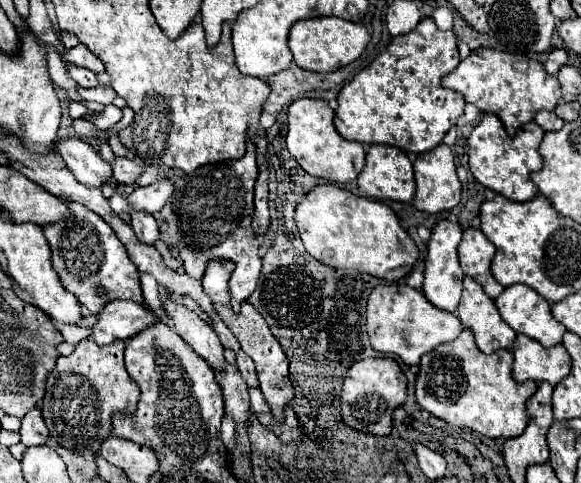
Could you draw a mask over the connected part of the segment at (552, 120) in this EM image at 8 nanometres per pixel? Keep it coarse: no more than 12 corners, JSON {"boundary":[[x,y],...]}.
{"boundary":[[539,111],[535,123],[545,131],[557,131],[563,121],[555,113]]}

